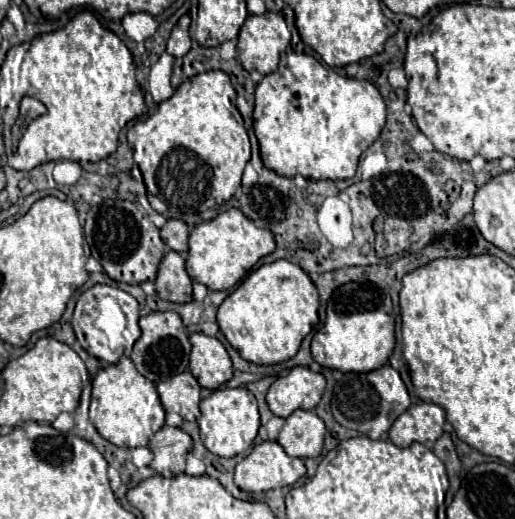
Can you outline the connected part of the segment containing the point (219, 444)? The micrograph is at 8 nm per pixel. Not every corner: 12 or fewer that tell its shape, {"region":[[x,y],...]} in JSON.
{"region":[[244,386],[218,388],[200,402],[204,446],[230,458],[260,428]]}

